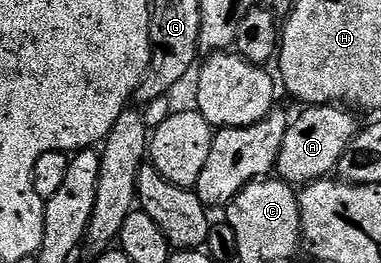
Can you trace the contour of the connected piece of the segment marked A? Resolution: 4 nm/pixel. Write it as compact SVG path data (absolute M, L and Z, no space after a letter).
M314 105L303 110L300 118L288 126L286 135L280 144L275 172L279 180L293 187L303 187L313 181L323 181L328 173L339 166L346 147L356 138L358 124L347 108L339 105Z

